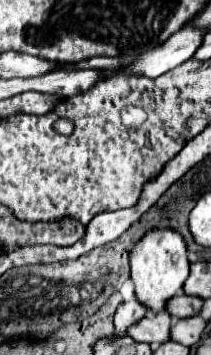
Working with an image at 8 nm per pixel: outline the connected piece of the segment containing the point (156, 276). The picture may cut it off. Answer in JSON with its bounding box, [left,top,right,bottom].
[130,227,188,313]

